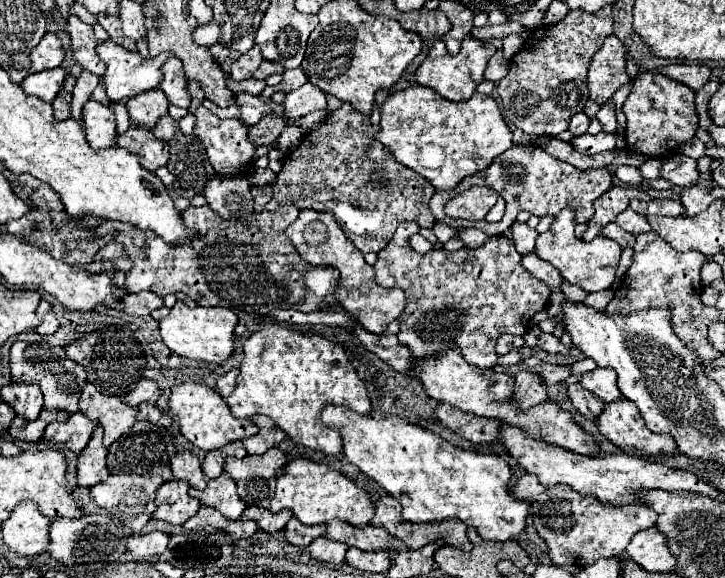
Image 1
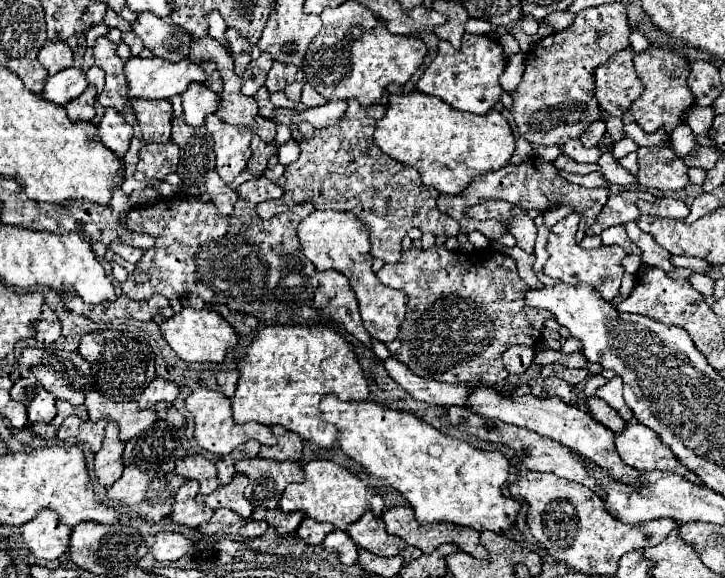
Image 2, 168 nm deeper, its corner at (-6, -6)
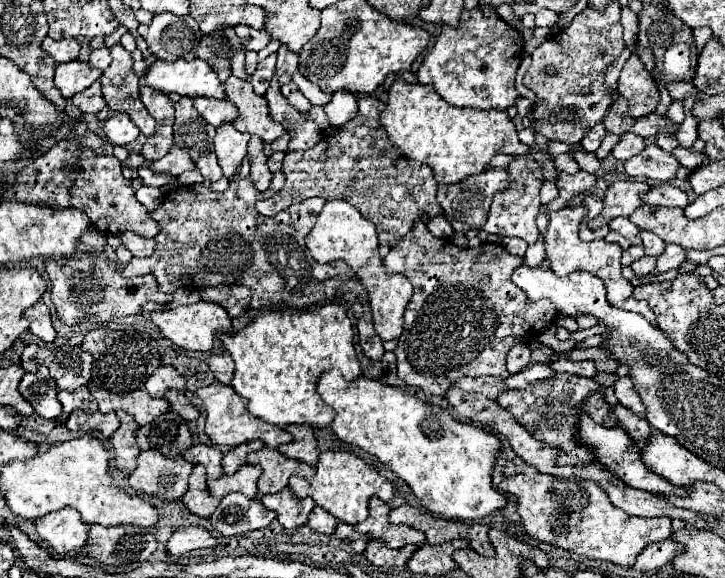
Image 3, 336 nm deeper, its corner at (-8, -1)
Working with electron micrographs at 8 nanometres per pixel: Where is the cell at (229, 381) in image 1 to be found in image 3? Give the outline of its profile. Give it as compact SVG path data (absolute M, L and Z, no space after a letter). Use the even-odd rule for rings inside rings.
M222 354L222 356L210 356L208 360L210 370L214 372L216 380L220 380L222 384L230 384L232 382L232 374L234 374L234 362L230 354Z

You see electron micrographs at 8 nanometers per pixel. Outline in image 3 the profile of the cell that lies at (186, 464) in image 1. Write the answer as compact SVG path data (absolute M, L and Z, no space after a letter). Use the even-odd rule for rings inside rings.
M196 444L180 454L190 464L204 464L208 478L220 478L222 476L222 458L224 454L216 448L210 448L206 444Z

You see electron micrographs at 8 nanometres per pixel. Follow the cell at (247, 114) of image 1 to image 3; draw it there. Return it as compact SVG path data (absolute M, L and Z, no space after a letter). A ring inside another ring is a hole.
M334 92L332 100L324 106L324 112L332 126L344 126L348 120L352 120L358 114L358 104L354 94Z

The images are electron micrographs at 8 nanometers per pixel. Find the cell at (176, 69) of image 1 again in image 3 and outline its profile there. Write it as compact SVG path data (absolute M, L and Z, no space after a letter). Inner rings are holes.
M194 96L194 108L202 114L202 118L214 128L222 122L232 122L238 116L238 108L230 100L218 100L208 96Z

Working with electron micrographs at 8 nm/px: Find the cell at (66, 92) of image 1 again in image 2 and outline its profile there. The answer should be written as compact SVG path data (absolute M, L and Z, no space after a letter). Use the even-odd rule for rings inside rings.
M90 85L78 99L70 101L66 105L66 113L72 121L92 121L96 111L94 111L94 99L96 99L96 87Z

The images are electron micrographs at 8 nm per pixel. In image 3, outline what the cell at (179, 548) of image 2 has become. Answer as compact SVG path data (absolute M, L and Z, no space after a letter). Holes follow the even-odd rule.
M188 526L174 530L174 534L166 542L166 552L172 556L182 556L186 552L210 546L216 546L216 538L208 530L198 526Z

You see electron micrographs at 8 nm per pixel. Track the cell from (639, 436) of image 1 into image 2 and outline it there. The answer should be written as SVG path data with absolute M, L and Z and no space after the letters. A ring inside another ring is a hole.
M626 425L624 431L616 435L616 449L622 461L638 471L670 471L686 477L692 483L702 483L700 477L684 467L646 425Z

